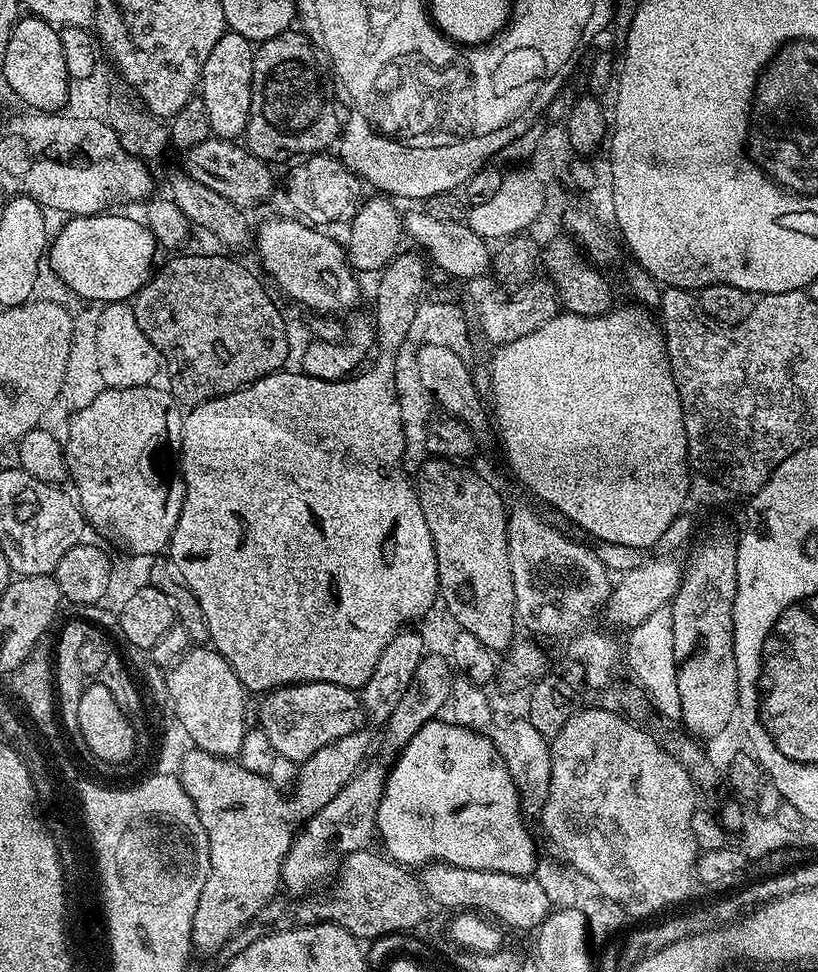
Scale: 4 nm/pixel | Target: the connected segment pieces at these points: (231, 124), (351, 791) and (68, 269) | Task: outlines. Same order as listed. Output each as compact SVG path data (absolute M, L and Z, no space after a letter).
M228 30L210 50L200 75L198 96L206 106L209 130L213 137L233 140L243 137L248 131L248 115L252 101L252 71L254 70L253 41L242 38L242 34Z
M365 763L360 771L352 777L352 780L347 784L341 792L334 794L334 798L330 798L330 802L326 802L326 806L318 814L314 814L312 819L299 829L296 837L296 843L288 851L288 857L284 859L284 871L282 873L282 884L286 889L289 888L289 893L292 894L308 894L313 891L312 888L319 880L324 880L333 875L341 867L345 856L349 856L351 852L357 852L359 848L368 848L371 845L373 836L377 835L376 831L376 815L378 814L378 806L380 800L384 796L384 782L388 778L390 768L386 763L371 764Z
M112 215L71 217L57 236L55 233L46 253L47 263L52 263L57 278L74 295L97 300L100 306L131 301L142 285L151 280L157 263L158 245L152 231L135 215Z

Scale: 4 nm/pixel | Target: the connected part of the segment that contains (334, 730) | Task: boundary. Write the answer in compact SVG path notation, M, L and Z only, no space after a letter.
M336 683L287 684L273 688L261 697L258 726L268 738L275 754L301 764L322 746L330 745L359 727L362 720L357 693Z

